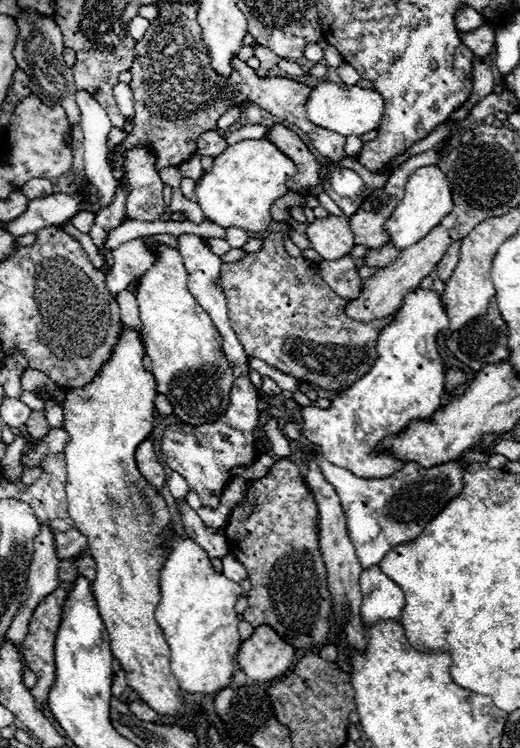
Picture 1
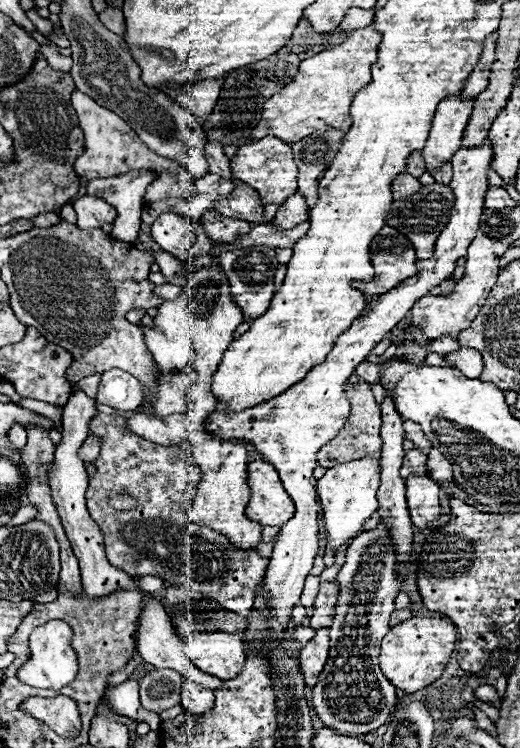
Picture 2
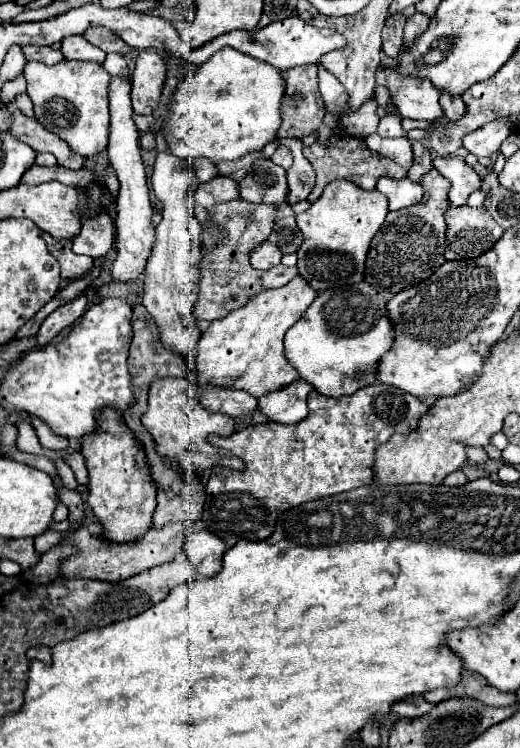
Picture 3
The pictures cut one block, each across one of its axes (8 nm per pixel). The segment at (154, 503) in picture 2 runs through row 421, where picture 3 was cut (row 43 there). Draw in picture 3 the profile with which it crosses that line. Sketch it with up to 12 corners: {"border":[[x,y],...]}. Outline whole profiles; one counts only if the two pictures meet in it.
{"border":[[104,27],[84,32],[90,44],[104,52],[130,52],[122,38]]}

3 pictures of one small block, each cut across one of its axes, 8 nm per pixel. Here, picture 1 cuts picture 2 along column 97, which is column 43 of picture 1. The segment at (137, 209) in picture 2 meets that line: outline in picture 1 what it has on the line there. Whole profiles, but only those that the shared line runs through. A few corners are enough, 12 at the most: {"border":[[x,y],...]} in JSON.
{"border":[[32,178],[20,188],[28,200],[52,194],[50,180]]}

